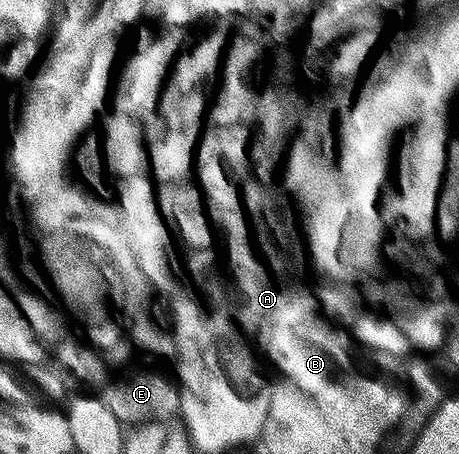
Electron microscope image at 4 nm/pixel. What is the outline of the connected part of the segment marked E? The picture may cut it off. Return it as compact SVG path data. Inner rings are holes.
M124 347L112 355L116 368L111 368L112 387L99 392L98 398L118 417L121 425L143 425L146 423L164 423L171 415L179 412L182 391L176 388L171 379L172 367L164 355L139 355L136 351Z

